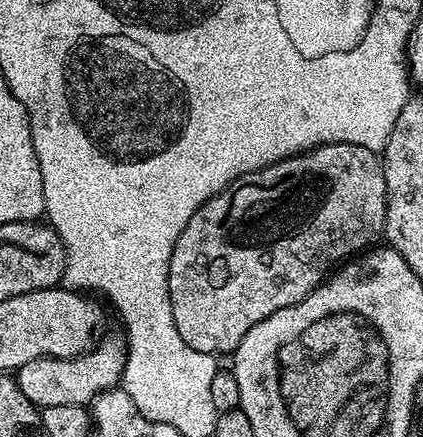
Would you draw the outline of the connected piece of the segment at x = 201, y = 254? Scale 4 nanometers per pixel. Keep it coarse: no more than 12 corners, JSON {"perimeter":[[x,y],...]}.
{"perimeter":[[323,144],[178,234],[186,346],[235,353],[384,234],[384,165]]}

